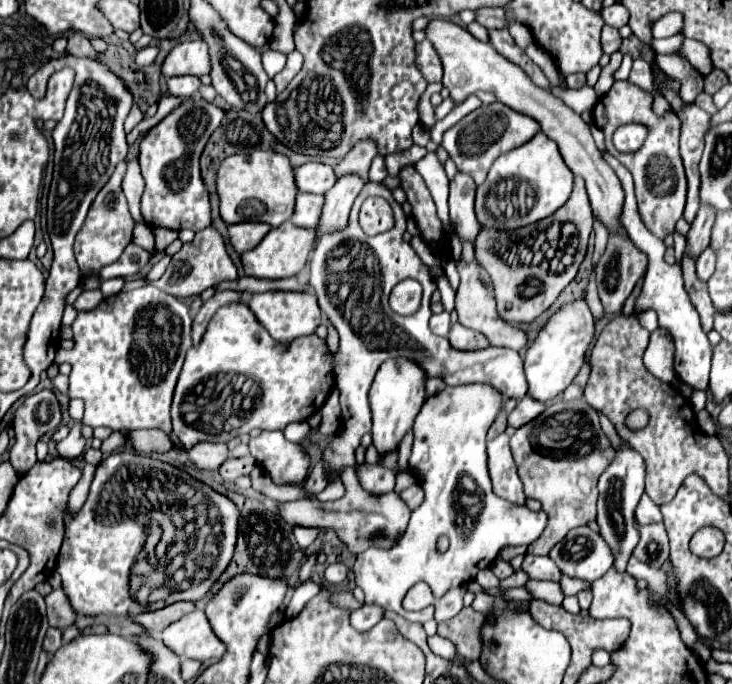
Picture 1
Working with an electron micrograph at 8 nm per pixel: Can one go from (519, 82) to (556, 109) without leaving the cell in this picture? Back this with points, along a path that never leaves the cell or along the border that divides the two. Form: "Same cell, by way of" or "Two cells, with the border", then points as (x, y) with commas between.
Same cell, by way of (538, 96)

